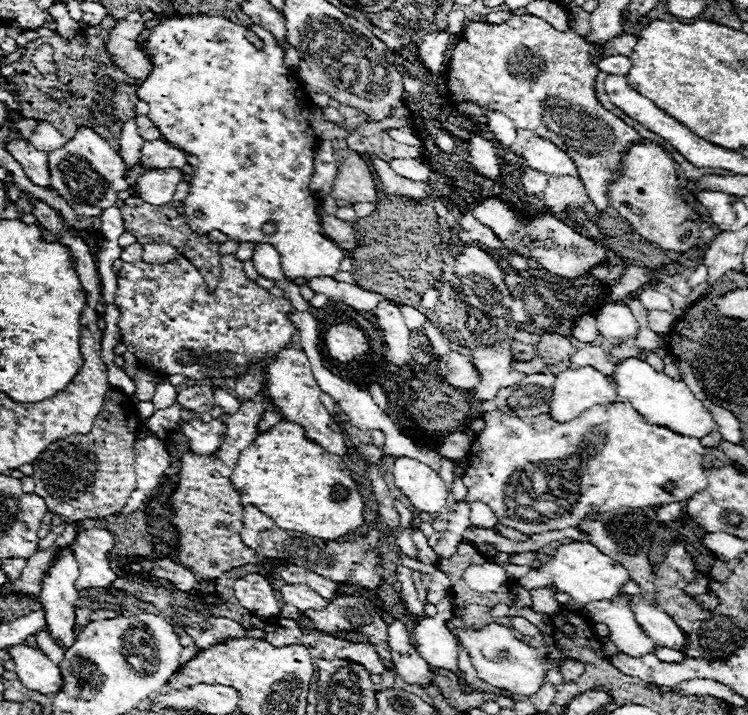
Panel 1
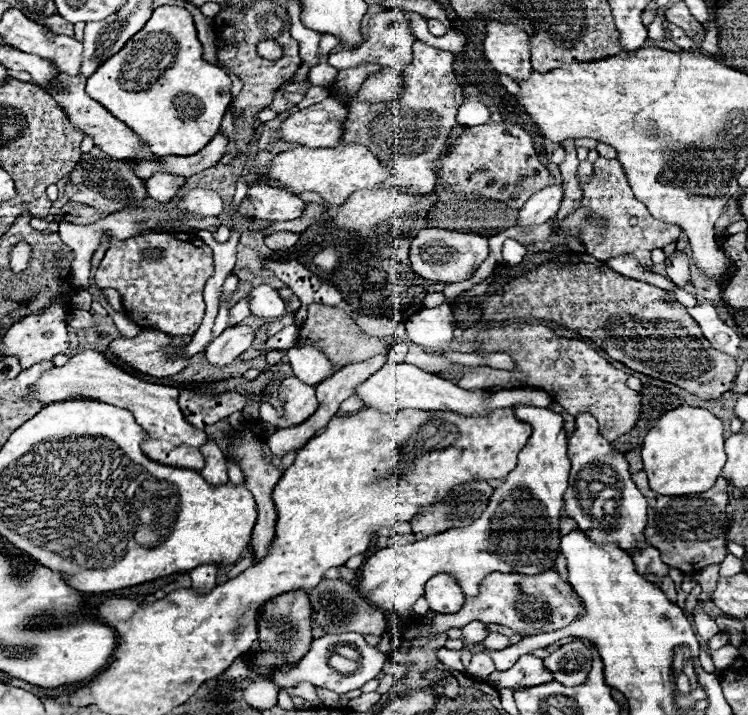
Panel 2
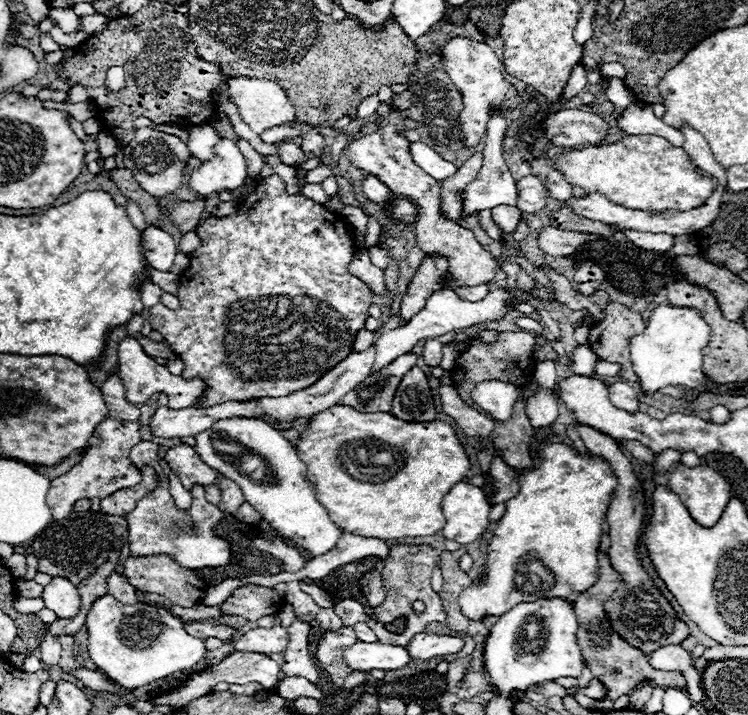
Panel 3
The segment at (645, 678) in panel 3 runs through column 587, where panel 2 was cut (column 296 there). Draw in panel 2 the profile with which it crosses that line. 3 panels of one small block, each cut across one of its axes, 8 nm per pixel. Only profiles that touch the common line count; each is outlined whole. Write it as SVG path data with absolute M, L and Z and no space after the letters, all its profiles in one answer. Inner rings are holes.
M294 590L288 594L276 596L272 602L264 604L264 610L260 612L260 622L258 622L258 648L266 650L280 650L282 654L288 654L288 664L296 666L298 660L308 652L308 646L312 642L310 634L310 622L312 622L312 608L310 600L304 594L304 590Z

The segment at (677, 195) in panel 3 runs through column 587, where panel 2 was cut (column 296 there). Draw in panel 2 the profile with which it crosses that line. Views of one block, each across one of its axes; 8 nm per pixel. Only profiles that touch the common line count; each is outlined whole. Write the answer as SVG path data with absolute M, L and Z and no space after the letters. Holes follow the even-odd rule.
M338 144L336 148L292 148L280 152L270 168L266 178L278 180L294 192L318 192L328 204L344 204L348 194L364 190L368 186L378 186L388 180L390 170L362 144Z

